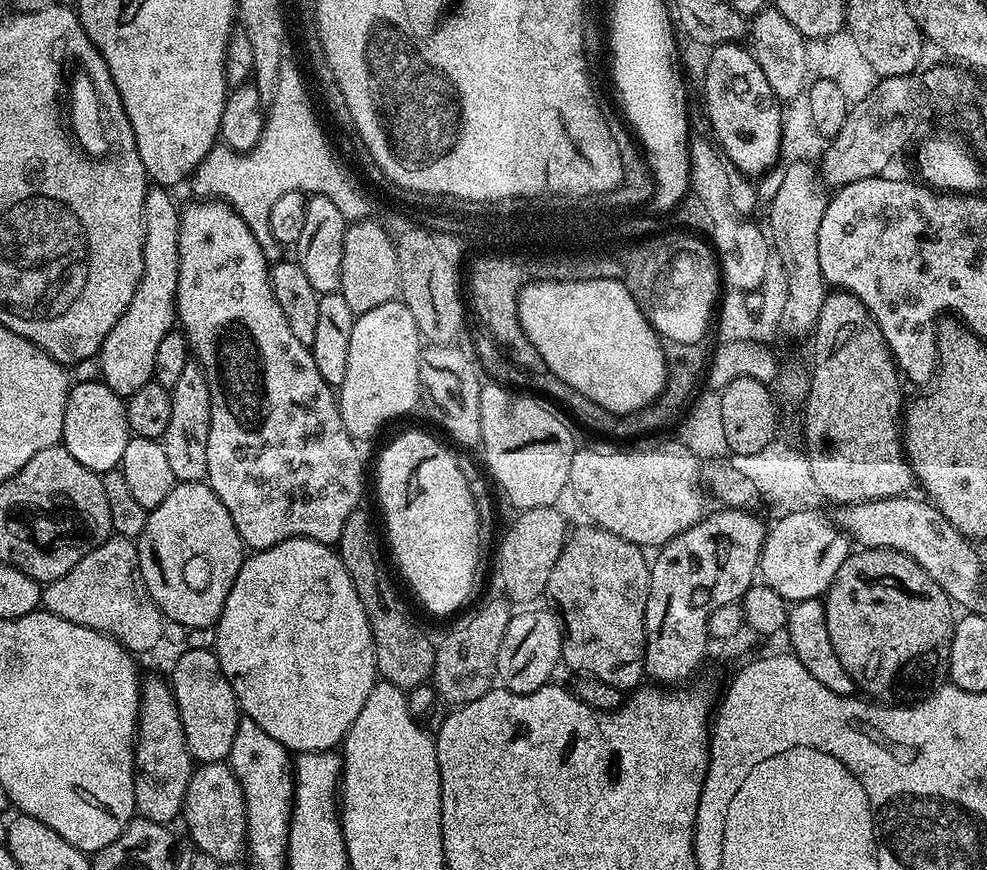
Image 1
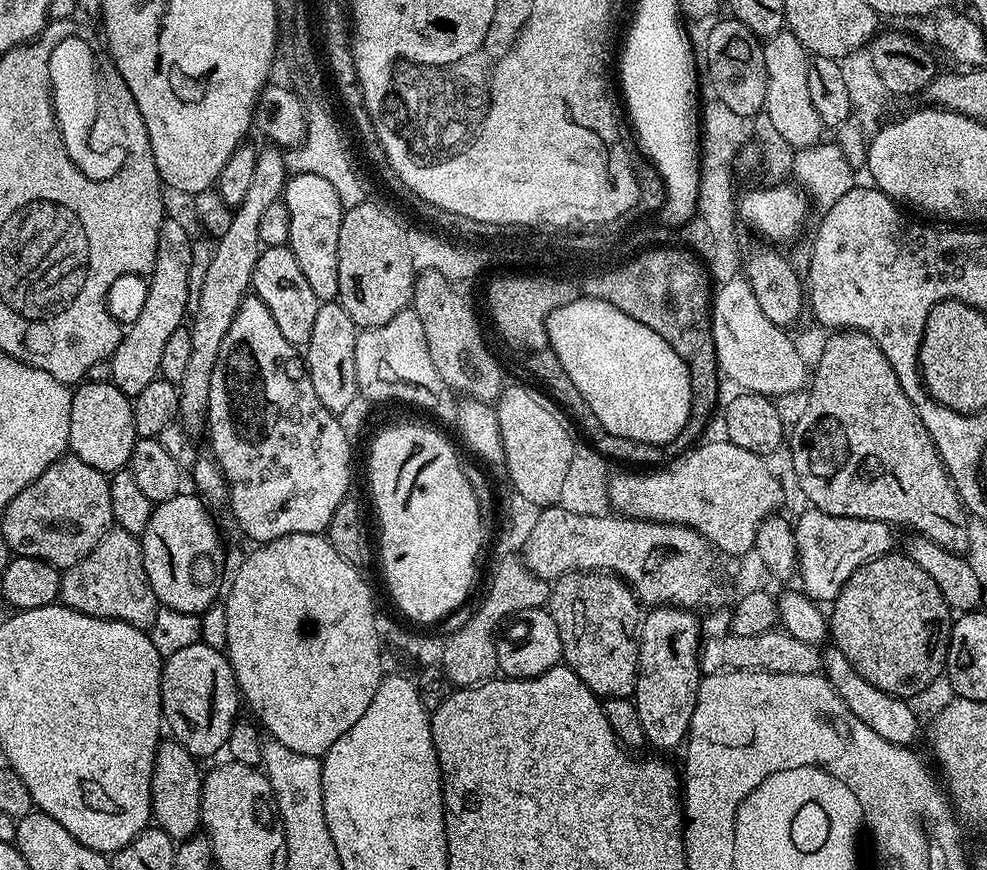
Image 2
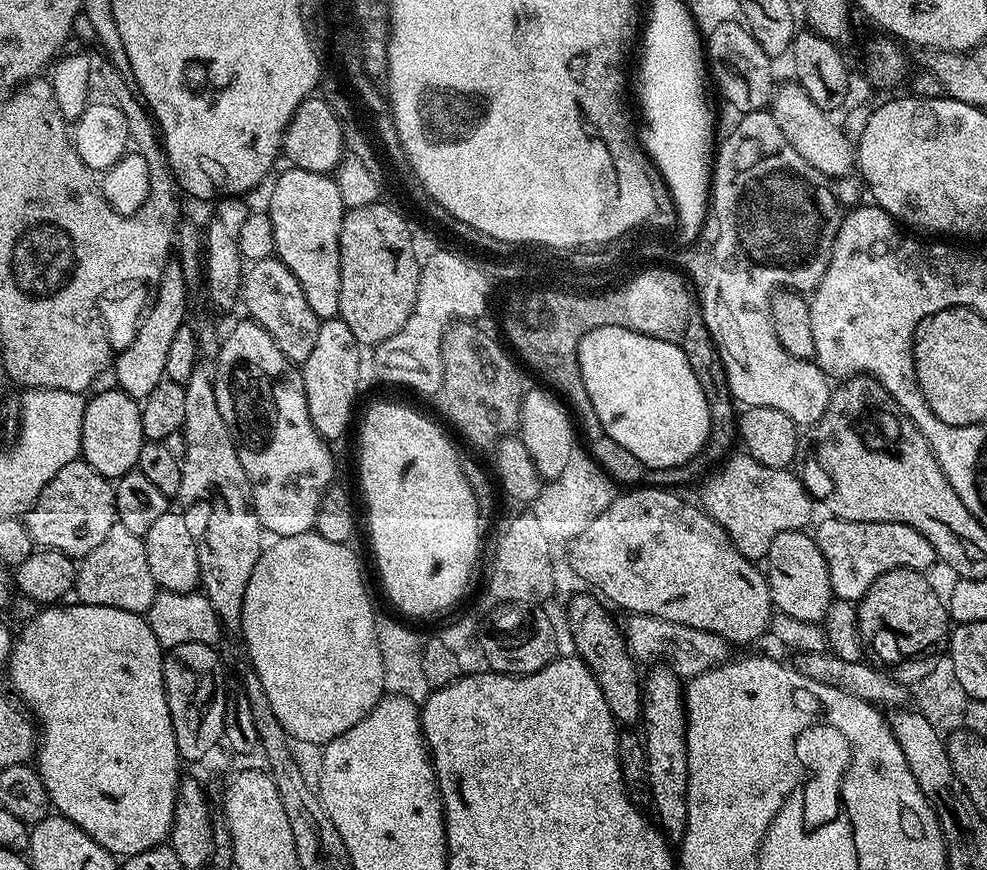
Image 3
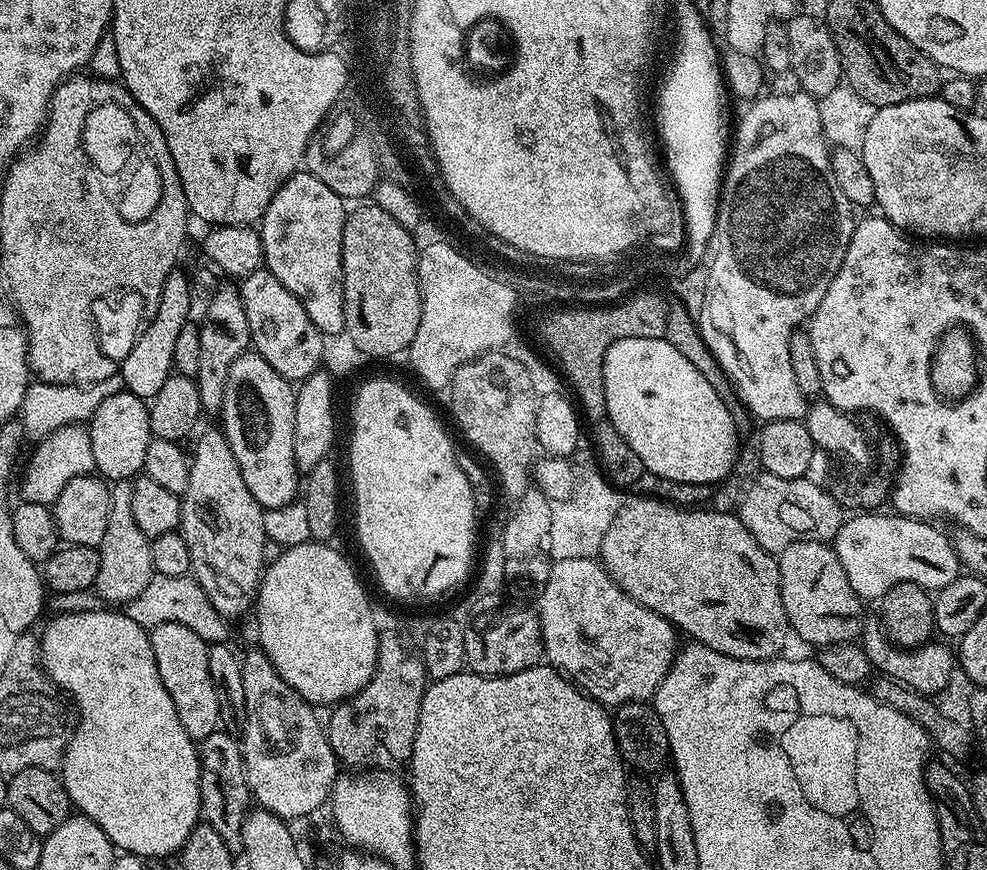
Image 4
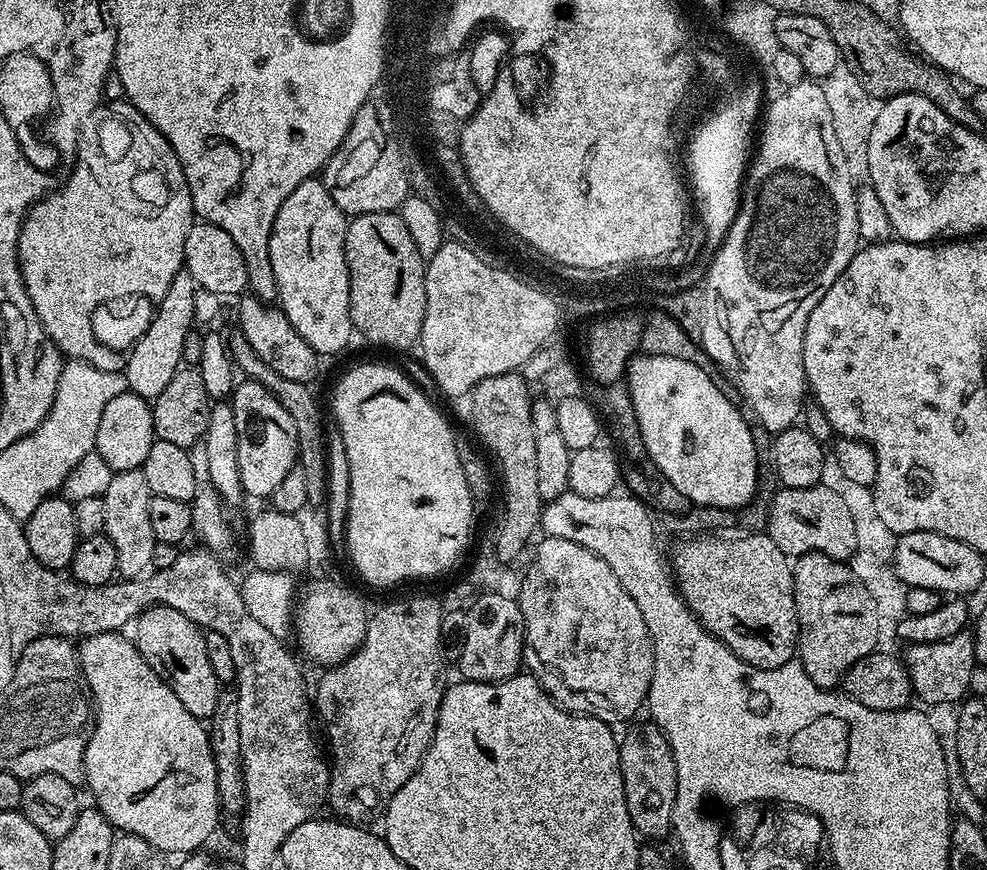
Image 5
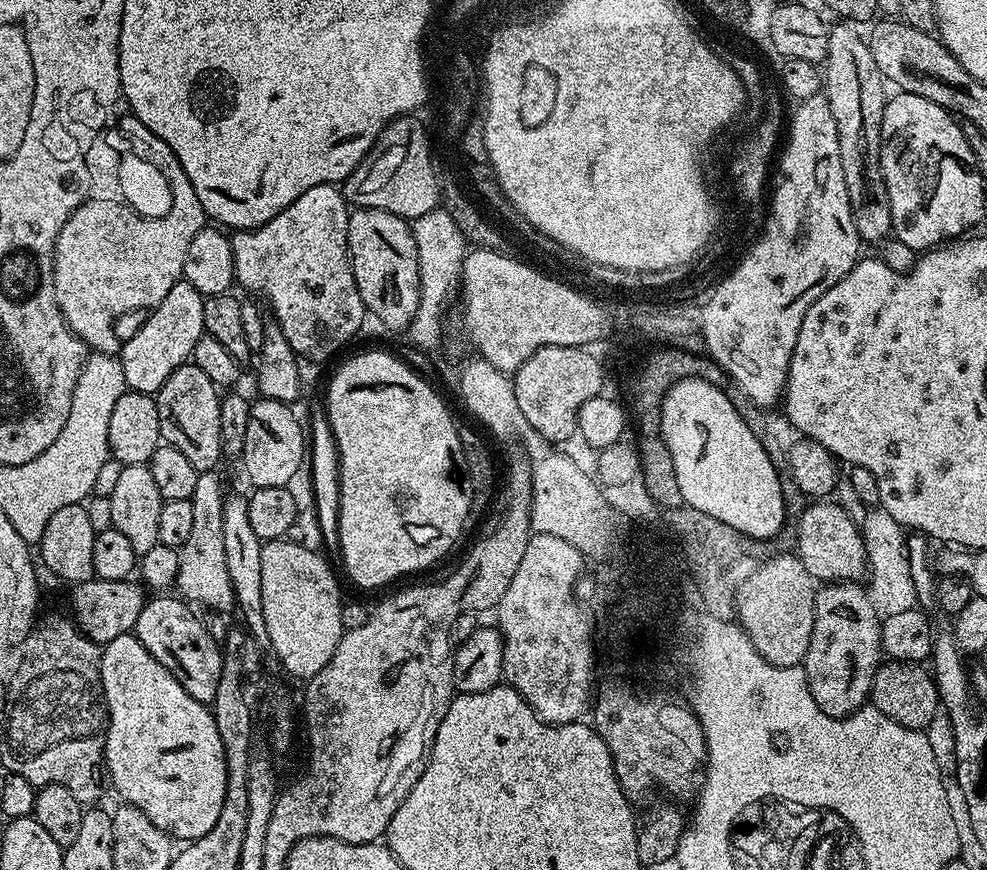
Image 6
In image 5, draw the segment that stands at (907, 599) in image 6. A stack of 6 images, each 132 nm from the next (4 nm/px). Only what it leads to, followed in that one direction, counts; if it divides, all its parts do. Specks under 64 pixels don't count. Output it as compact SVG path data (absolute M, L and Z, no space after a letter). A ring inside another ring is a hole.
M835 454L825 455L822 466L822 478L819 485L828 490L833 490L838 498L842 499L849 509L850 518L853 519L854 532L856 538L856 552L848 562L849 568L858 579L863 582L863 586L874 598L878 613L879 636L883 641L898 638L897 626L907 615L906 594L909 587L897 578L896 570L891 565L893 554L896 552L897 535L888 527L883 525L882 518L878 516L875 509L874 496L871 488L859 485L852 481L843 473L842 466L838 463Z

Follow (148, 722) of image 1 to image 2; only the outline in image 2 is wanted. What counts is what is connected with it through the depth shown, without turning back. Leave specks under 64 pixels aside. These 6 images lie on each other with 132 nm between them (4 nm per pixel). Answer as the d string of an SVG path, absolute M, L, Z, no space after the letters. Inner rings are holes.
M174 738L161 739L156 748L154 770L152 771L152 820L155 827L163 830L172 841L188 840L201 831L200 823L200 785L202 768L199 768L197 757L191 756Z

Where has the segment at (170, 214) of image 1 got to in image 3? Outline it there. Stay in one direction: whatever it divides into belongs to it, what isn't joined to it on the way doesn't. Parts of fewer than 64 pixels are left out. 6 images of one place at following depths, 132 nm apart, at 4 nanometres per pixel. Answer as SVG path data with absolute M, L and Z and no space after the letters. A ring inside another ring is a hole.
M169 263L155 288L154 299L147 311L143 313L137 333L134 334L134 340L130 346L120 350L114 360L116 383L120 391L133 396L137 402L143 402L150 394L150 390L154 390L154 386L158 386L158 382L166 378L164 371L168 348L174 334L178 334L178 330L185 324L187 316L184 315L188 312L190 287L184 281L183 270L180 269L179 263Z

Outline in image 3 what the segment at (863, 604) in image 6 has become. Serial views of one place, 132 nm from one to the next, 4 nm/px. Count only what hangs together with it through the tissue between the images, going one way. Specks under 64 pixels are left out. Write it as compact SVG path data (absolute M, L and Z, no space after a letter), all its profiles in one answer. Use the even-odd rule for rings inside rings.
M804 530L778 534L778 538L770 542L767 564L766 575L773 609L782 614L790 614L790 618L798 618L802 622L820 624L828 615L828 607L832 605L834 597L830 570L815 539Z

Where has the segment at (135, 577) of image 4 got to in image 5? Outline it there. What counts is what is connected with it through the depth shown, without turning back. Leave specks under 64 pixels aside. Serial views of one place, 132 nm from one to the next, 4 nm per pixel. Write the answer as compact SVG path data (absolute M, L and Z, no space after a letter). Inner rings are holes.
M143 468L114 472L110 478L110 486L106 486L106 494L102 498L102 511L106 517L103 535L114 542L114 550L118 550L119 575L124 578L140 578L152 568L154 558L154 526L150 526L150 502L153 495L150 485L146 483Z

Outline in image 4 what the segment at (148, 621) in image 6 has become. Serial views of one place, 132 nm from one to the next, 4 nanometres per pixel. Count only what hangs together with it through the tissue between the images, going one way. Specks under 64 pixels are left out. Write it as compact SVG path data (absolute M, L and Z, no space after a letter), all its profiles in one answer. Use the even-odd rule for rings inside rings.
M176 622L158 625L151 629L150 635L162 686L166 686L174 702L174 710L178 710L178 722L182 722L182 730L186 730L186 734L190 734L194 741L205 740L221 727L218 694L210 678L209 644L188 626Z

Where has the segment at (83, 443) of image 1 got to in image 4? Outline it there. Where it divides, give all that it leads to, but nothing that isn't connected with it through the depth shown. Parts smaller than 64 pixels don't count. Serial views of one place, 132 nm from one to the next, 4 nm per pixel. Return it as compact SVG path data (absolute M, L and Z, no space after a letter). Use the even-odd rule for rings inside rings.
M127 390L110 394L110 398L102 401L98 410L94 410L86 427L90 434L90 446L94 449L96 472L105 481L132 480L143 473L146 446L150 446L154 437L150 430L148 406L141 396Z

